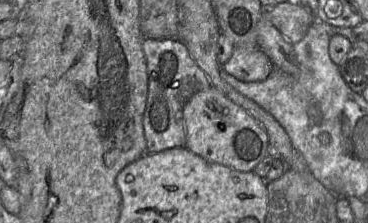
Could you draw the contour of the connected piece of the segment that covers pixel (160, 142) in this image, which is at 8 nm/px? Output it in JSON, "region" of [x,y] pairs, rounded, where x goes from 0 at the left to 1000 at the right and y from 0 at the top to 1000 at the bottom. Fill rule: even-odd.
{"region":[[[394,170],[386,220],[402,336],[402,422],[389,511],[397,682],[427,686],[473,659],[503,659],[497,484],[527,422],[573,390],[573,368],[486,175]]]}

